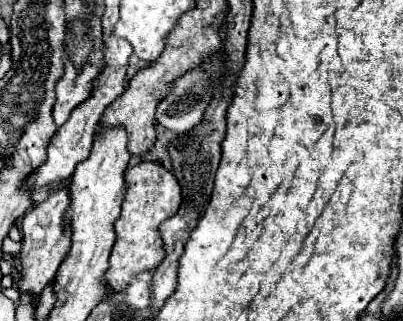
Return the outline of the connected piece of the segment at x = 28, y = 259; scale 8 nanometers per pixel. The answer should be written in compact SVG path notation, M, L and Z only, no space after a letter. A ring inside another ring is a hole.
M68 187L56 189L48 195L48 199L40 205L34 205L22 219L22 279L20 279L20 291L30 291L36 297L42 293L42 289L54 281L56 271L62 263L62 259L66 257L68 249L70 249L70 223L64 217L66 211L70 207L70 191Z

